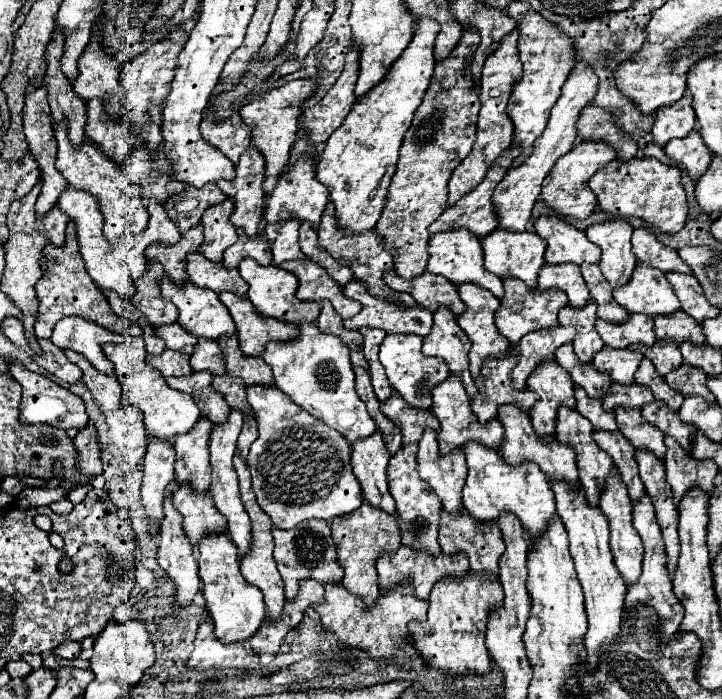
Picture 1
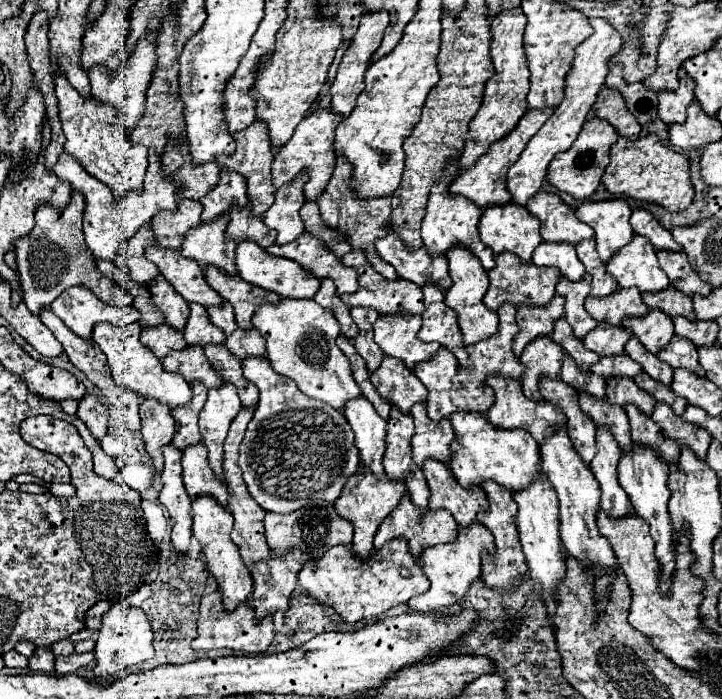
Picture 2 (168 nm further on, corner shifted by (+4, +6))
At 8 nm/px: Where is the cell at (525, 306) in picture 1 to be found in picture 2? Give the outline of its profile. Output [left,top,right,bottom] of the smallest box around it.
[483,254,561,312]

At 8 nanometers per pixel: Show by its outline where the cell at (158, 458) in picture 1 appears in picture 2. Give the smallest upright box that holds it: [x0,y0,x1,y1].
[141,400,175,472]

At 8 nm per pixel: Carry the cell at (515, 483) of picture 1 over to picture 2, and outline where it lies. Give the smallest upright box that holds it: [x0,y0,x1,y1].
[449,412,541,492]

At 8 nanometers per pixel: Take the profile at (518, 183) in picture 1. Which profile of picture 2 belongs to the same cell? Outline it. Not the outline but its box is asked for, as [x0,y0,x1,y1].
[507,18,623,206]

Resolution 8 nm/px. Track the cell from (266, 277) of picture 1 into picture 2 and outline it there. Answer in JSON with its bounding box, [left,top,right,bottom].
[235,242,319,298]

